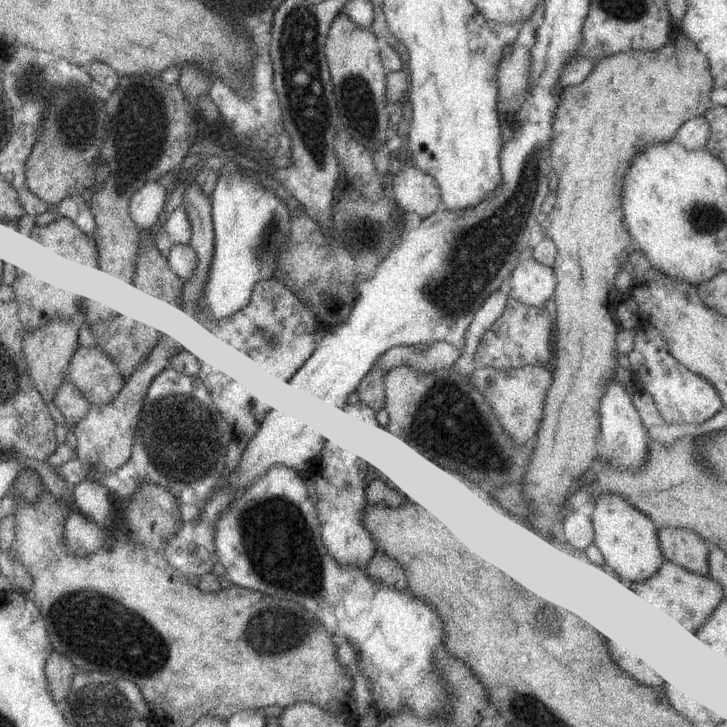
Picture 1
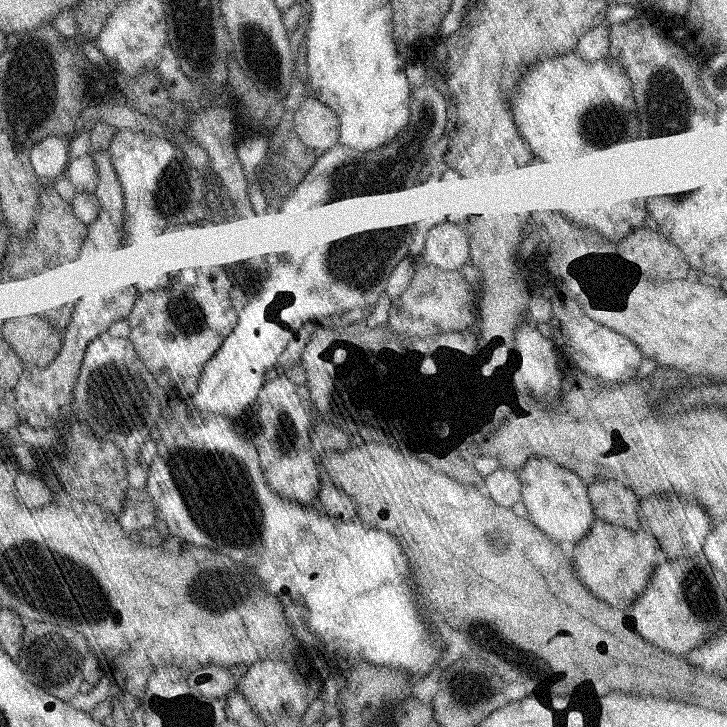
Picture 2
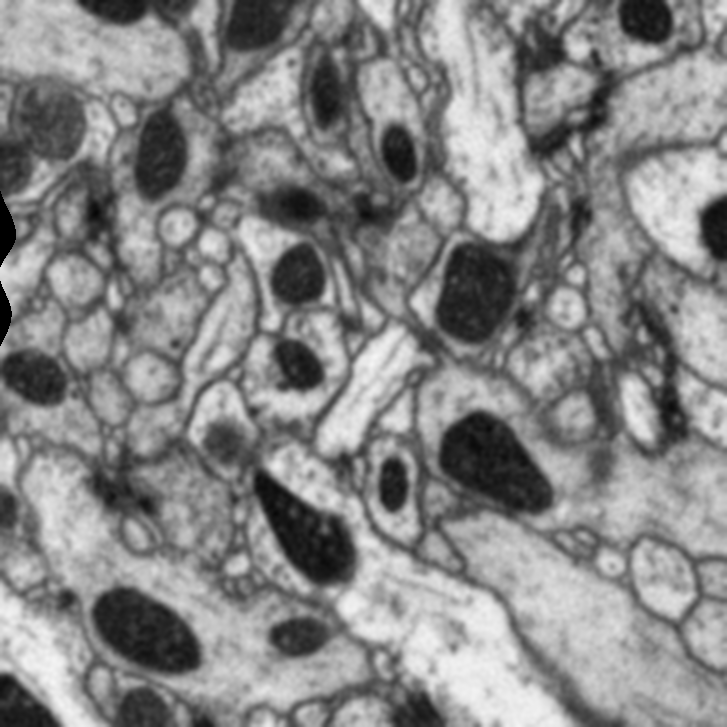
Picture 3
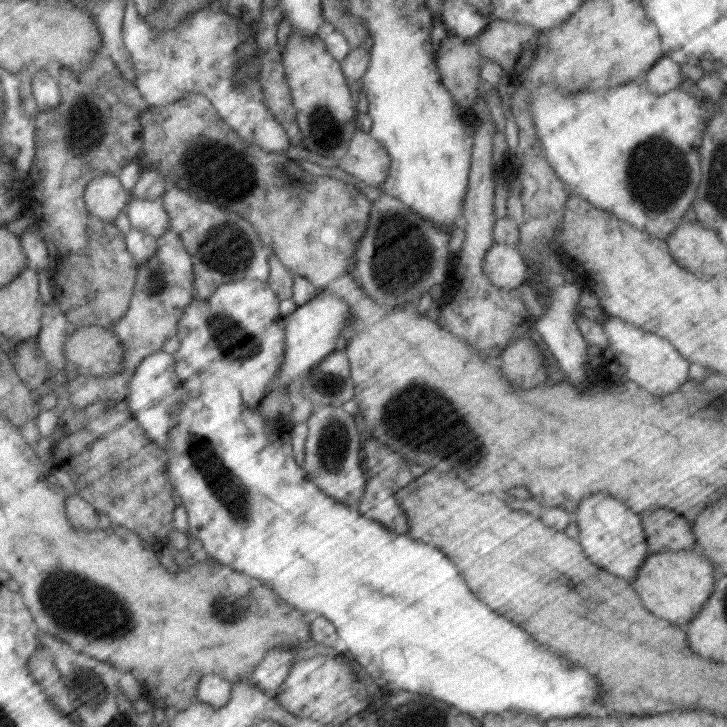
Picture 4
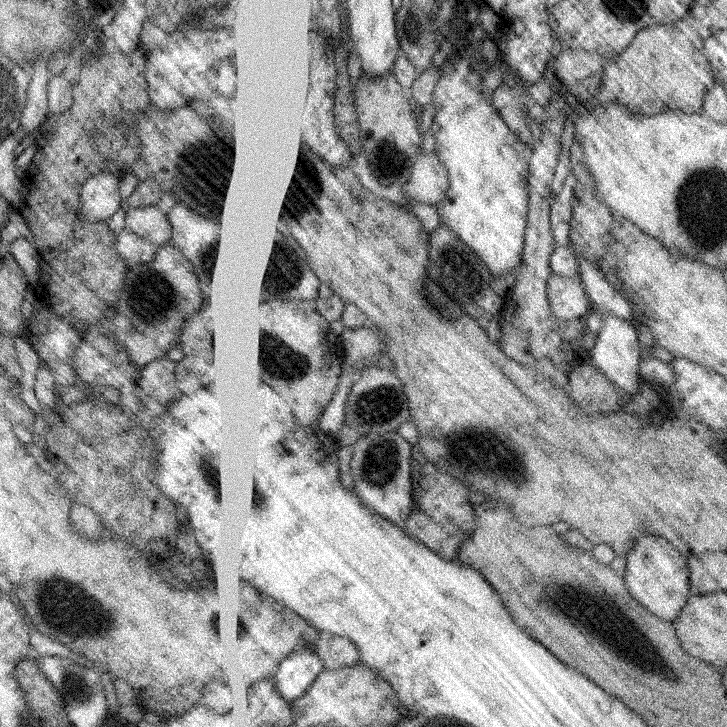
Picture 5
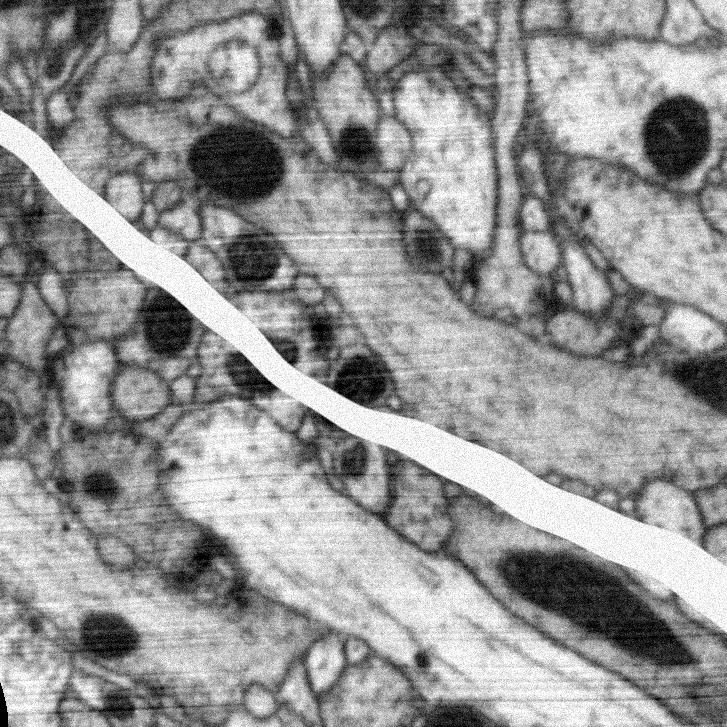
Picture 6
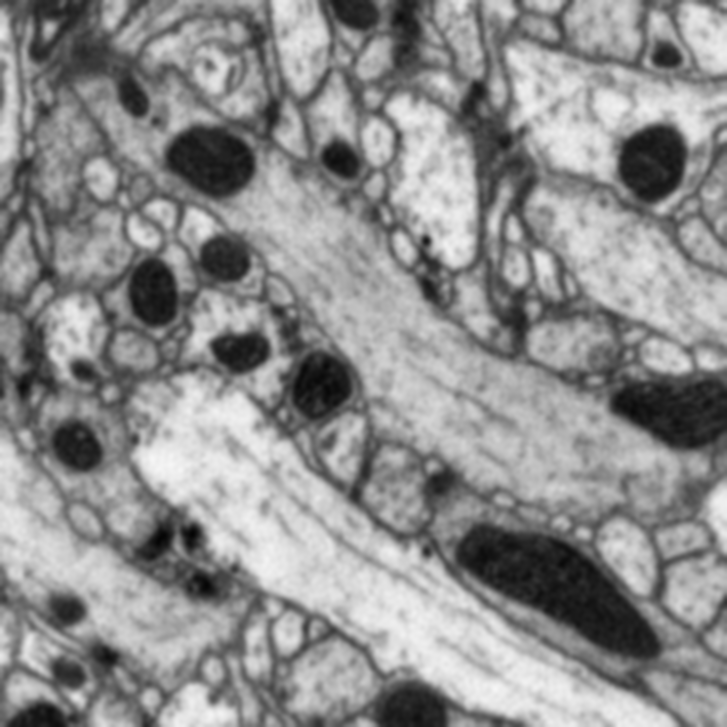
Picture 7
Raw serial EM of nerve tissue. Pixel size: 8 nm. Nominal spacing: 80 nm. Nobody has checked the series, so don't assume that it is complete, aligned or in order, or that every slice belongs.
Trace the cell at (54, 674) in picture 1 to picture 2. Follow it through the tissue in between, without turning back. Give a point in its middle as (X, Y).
(9, 633)

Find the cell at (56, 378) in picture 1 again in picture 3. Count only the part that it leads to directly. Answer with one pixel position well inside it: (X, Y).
(87, 345)

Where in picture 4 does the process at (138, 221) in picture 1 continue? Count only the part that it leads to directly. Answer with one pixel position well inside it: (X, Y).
(105, 199)

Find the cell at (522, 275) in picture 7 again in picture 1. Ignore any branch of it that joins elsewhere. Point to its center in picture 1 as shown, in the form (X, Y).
(531, 283)

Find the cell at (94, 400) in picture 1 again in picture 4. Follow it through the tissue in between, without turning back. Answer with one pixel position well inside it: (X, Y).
(89, 352)

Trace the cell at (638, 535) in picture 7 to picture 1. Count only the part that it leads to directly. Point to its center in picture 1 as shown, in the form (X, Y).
(627, 539)

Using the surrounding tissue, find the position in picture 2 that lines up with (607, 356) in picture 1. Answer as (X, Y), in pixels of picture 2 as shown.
(525, 319)

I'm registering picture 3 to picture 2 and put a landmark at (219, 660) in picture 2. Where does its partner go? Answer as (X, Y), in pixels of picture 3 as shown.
(312, 701)

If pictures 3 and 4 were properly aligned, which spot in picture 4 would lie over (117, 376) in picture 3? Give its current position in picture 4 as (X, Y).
(52, 354)

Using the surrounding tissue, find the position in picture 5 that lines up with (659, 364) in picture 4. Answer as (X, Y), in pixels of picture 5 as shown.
(718, 404)

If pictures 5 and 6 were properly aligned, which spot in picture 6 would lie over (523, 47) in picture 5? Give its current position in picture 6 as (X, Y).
(473, 7)

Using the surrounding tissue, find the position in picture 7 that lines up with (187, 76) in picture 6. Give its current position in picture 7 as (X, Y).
(169, 72)

